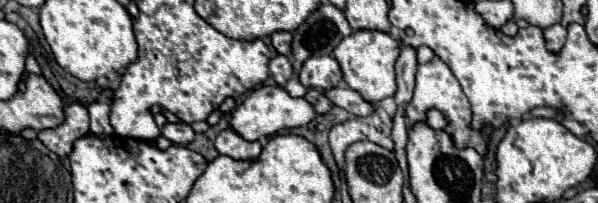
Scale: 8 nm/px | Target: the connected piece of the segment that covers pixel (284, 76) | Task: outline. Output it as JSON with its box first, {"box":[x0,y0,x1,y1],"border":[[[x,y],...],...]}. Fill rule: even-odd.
{"box":[269,54,293,86],"border":[[[277,54],[275,58],[271,58],[269,70],[271,70],[271,74],[273,74],[273,78],[275,78],[275,82],[279,86],[285,86],[285,82],[293,76],[293,68],[291,68],[289,56],[283,56],[283,54]]]}

